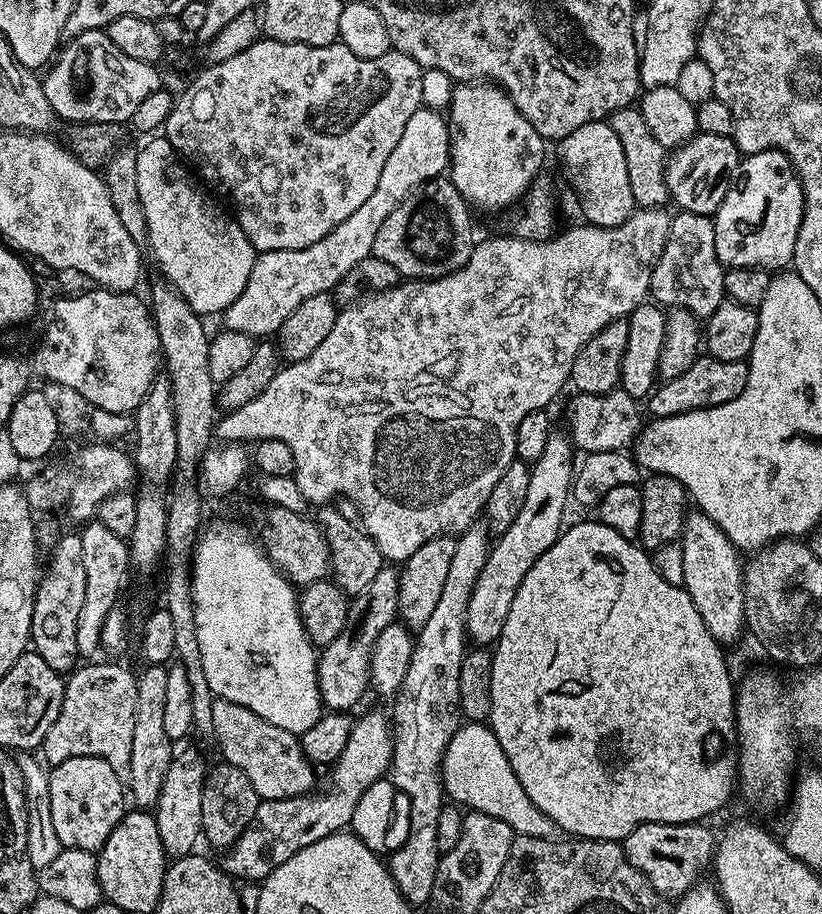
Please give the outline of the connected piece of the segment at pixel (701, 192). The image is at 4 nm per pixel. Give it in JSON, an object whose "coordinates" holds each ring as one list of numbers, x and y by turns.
{"coordinates":[[697,131,681,148,671,149,665,162,665,182,671,203,681,212,715,217,726,190,730,190,740,168,742,153,731,136]]}

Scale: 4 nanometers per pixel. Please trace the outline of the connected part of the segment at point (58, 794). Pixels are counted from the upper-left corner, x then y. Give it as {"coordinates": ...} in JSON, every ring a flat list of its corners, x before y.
{"coordinates":[[71,756,61,764,55,765,48,772,50,790,51,821,54,822,55,833,64,848,77,848,93,854,99,853,100,847,114,834,114,828,123,818,126,811,126,784,114,774,110,762,93,756]]}

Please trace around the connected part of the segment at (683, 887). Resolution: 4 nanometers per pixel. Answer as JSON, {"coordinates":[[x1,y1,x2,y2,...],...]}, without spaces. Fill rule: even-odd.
{"coordinates":[[704,822,694,824,643,824,631,832,622,842,624,857,658,890,665,898,679,898,695,888,704,871,709,871,714,860,718,843,712,837,709,825]]}

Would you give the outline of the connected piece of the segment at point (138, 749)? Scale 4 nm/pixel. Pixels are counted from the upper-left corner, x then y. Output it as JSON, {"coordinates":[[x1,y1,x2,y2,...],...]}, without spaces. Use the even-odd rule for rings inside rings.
{"coordinates":[[147,665,137,677,138,699,134,714,133,741,130,748,130,778,128,794,137,809,155,807,162,790,162,778,169,770,174,755,173,743,168,739,163,726,163,707,166,702,168,668,165,665]]}

